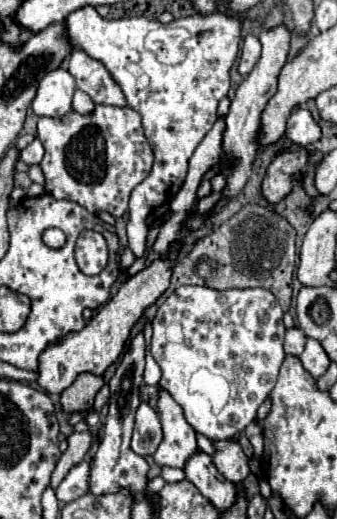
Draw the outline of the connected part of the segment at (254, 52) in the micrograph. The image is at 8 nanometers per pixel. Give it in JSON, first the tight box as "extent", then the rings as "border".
{"extent":[238,35,260,75],"border":[[[248,35],[248,37],[244,39],[244,43],[242,43],[240,67],[238,67],[240,75],[248,75],[248,73],[250,73],[250,69],[254,69],[254,65],[256,65],[256,61],[258,61],[258,57],[260,57],[260,41],[258,41],[258,37]]]}

